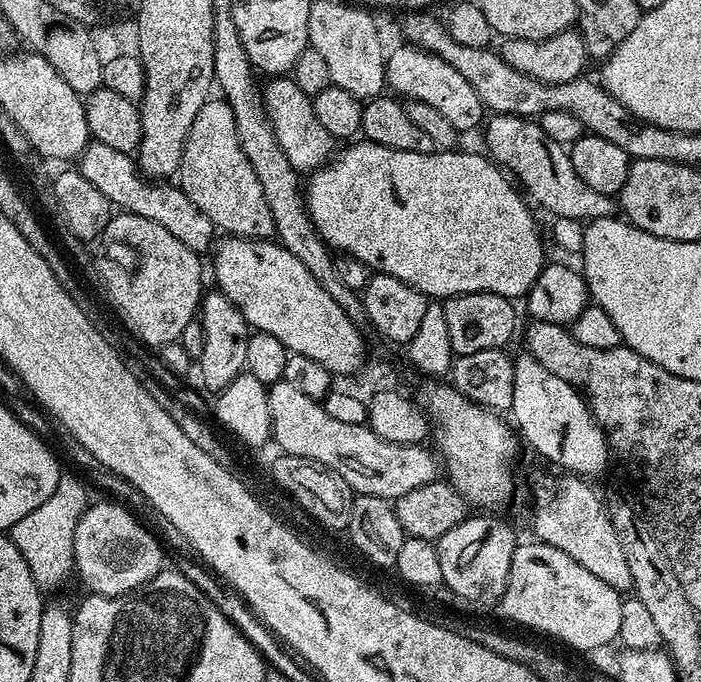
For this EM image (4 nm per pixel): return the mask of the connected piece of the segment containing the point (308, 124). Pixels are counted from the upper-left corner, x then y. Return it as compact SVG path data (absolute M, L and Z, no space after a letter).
M272 78L267 83L262 88L264 109L278 138L278 146L282 146L282 154L290 158L290 166L301 174L311 174L324 168L334 156L334 137L322 122L318 122L312 105L313 97L307 96L291 78Z

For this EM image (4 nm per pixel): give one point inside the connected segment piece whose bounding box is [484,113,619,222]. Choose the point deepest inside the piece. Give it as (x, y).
(545, 168)

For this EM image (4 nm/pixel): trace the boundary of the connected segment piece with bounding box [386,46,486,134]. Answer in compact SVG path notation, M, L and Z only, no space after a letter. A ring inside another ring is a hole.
M403 46L387 53L386 56L386 84L397 97L426 102L426 106L434 106L446 122L450 122L456 128L457 133L464 134L471 128L478 129L486 116L484 104L474 94L474 86L450 66L442 58L438 58L432 52L415 46Z

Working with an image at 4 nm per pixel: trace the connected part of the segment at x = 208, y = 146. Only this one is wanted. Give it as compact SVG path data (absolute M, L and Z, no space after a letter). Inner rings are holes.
M209 98L194 117L194 126L190 126L190 134L182 150L178 187L184 191L186 198L190 198L190 202L194 202L194 206L198 206L198 210L202 210L202 214L206 214L206 218L210 218L210 222L221 233L246 236L250 240L266 240L275 233L268 199L266 194L262 194L262 182L258 182L258 174L254 174L254 166L250 166L250 158L246 158L240 145L234 110L223 98Z

